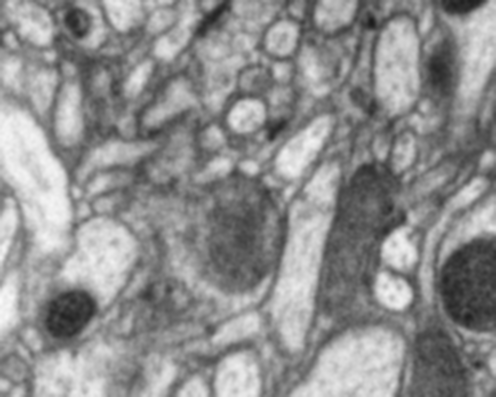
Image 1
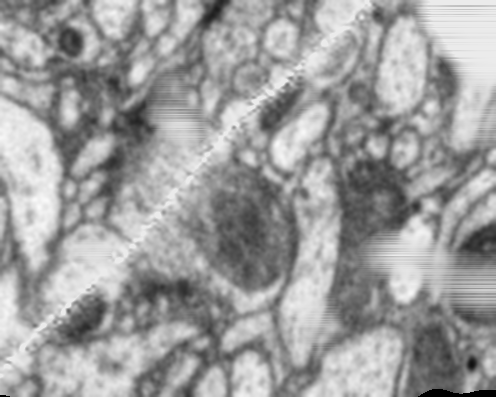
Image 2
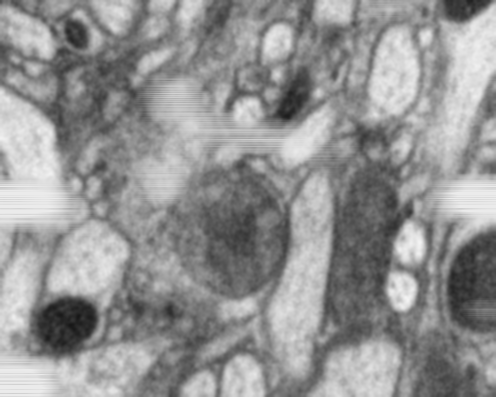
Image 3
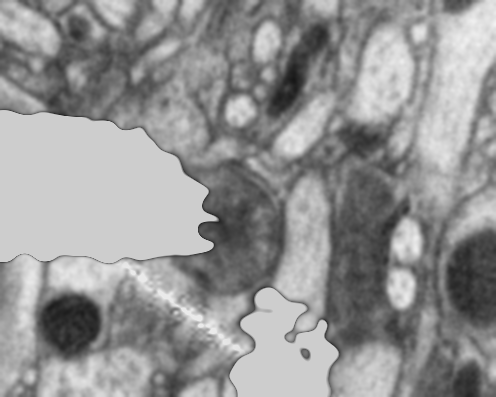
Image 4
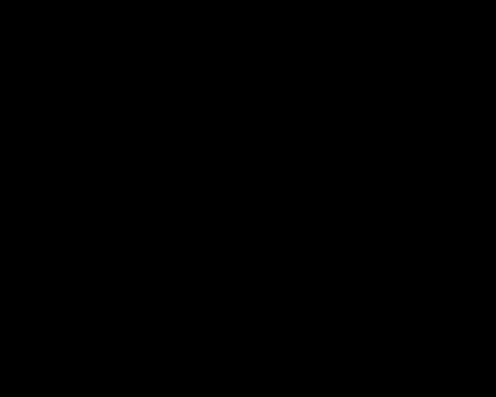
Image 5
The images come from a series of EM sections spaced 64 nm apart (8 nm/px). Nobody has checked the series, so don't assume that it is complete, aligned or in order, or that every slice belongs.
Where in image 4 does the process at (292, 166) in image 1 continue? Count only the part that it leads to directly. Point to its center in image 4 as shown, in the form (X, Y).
(307, 126)

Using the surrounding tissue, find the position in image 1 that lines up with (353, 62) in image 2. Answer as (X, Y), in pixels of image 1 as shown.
(349, 70)

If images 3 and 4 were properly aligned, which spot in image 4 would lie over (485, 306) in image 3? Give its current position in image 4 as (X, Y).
(483, 302)

